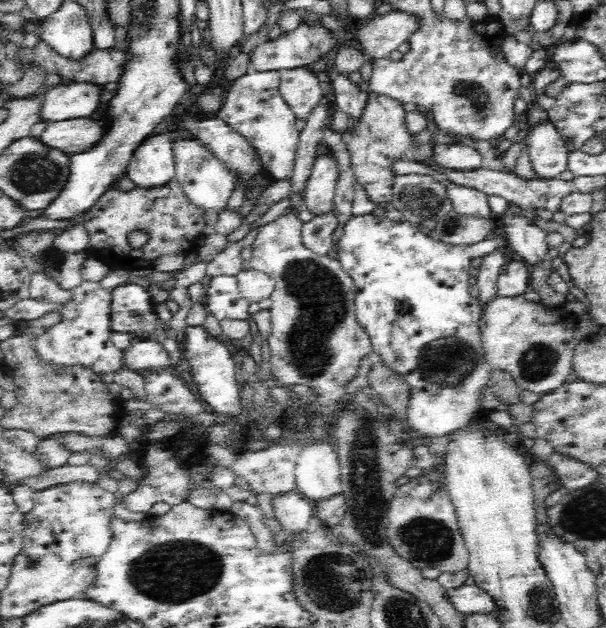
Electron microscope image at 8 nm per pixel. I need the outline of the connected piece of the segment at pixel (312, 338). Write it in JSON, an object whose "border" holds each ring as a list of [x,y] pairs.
{"border":[[[323,97],[320,105],[306,120],[306,126],[299,133],[293,176],[289,179],[291,183],[290,207],[278,219],[260,228],[251,244],[252,255],[249,258],[252,270],[263,271],[275,279],[274,291],[269,297],[272,299],[269,310],[272,314],[273,328],[267,337],[271,349],[271,372],[274,373],[272,377],[287,388],[294,384],[310,387],[318,393],[321,402],[326,405],[332,405],[335,400],[347,393],[349,383],[358,377],[358,367],[360,367],[362,357],[371,354],[370,338],[362,330],[362,326],[357,320],[355,308],[357,290],[354,287],[352,276],[342,269],[342,264],[337,257],[320,256],[305,246],[302,241],[304,223],[298,219],[298,215],[303,210],[304,191],[309,185],[309,179],[318,157],[317,151],[321,137],[326,129],[326,123],[330,119],[332,109],[333,106]]]}

